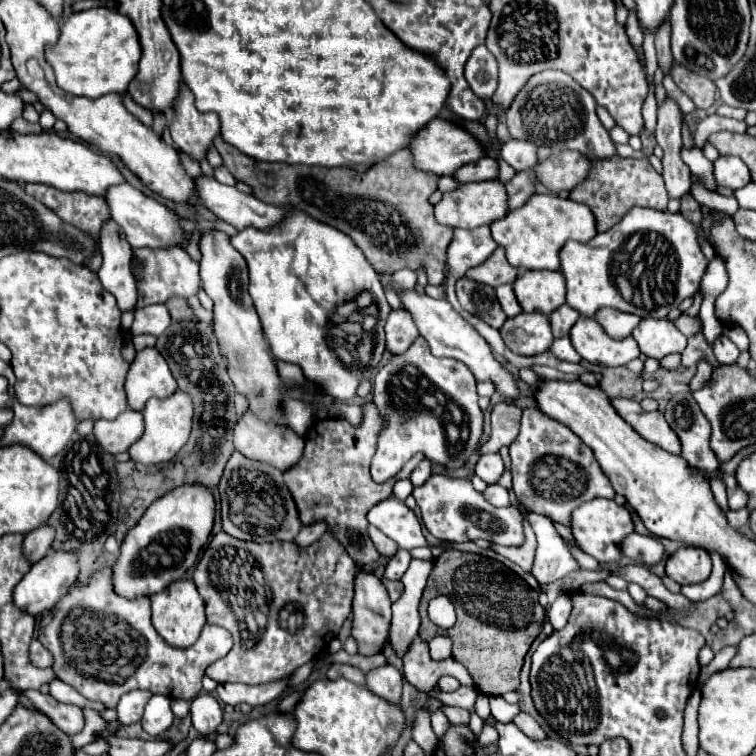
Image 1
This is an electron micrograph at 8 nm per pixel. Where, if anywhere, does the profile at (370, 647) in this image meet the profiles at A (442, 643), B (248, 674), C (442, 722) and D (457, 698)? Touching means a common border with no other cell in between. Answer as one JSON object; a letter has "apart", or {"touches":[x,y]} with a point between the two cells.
{"A":"apart","B":{"touches":[352,592]},"C":"apart","D":"apart"}

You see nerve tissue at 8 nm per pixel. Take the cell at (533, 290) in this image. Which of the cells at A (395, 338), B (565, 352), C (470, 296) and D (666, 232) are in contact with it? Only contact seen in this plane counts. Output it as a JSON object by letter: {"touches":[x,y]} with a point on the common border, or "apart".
{"A":"apart","B":"apart","C":"apart","D":{"touches":[565,284]}}

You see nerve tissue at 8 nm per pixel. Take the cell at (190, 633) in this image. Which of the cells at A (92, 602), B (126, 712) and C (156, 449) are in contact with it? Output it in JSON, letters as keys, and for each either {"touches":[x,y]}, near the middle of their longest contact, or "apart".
{"A":{"touches":[163,638]},"B":"apart","C":"apart"}

